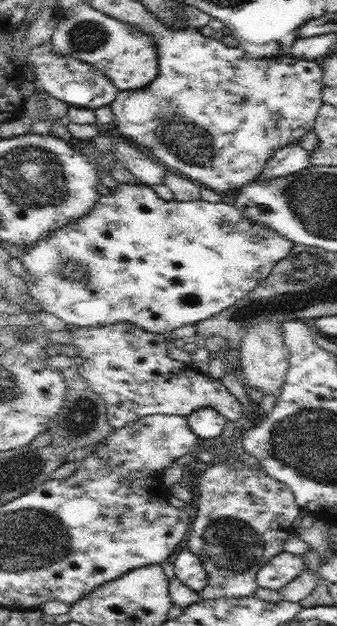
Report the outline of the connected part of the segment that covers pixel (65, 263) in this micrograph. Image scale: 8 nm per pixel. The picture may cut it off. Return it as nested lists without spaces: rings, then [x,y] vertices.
[[[139,182],[122,183],[116,191],[111,191],[110,195],[101,195],[95,205],[95,210],[87,218],[79,218],[79,220],[71,222],[70,225],[54,230],[32,248],[19,250],[18,255],[25,269],[32,275],[32,279],[28,281],[33,301],[39,302],[45,311],[60,317],[68,324],[81,327],[101,327],[118,325],[127,321],[138,324],[145,330],[154,333],[170,334],[171,330],[177,330],[177,328],[183,328],[183,326],[189,326],[189,324],[196,325],[201,320],[209,320],[215,314],[223,312],[225,308],[238,304],[238,301],[245,299],[254,290],[257,290],[262,282],[271,276],[275,267],[290,256],[296,245],[296,242],[283,236],[278,230],[249,219],[237,205],[225,202],[207,202],[203,199],[191,202],[183,202],[177,199],[163,200],[155,188]]]

